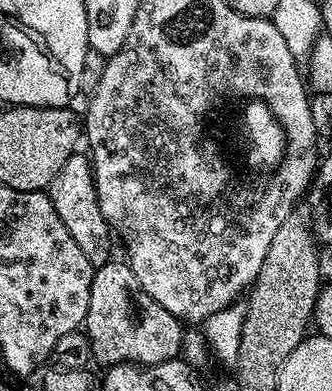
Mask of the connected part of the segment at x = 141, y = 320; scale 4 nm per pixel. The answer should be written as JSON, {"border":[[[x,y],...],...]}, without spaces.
{"border":[[[117,260],[96,266],[91,279],[91,299],[83,332],[92,344],[93,361],[112,367],[126,363],[158,365],[180,358],[186,332],[183,322],[143,291],[128,263]]]}

